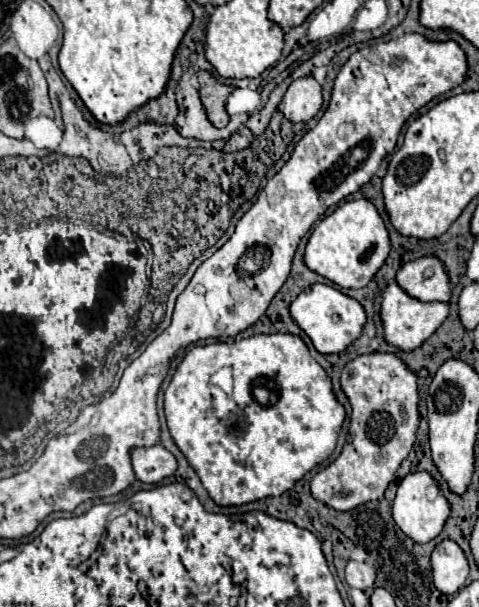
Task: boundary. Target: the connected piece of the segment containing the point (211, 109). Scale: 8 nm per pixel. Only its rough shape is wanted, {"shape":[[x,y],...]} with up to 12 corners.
{"shape":[[197,72],[199,96],[209,122],[225,128],[225,100],[235,88]]}

